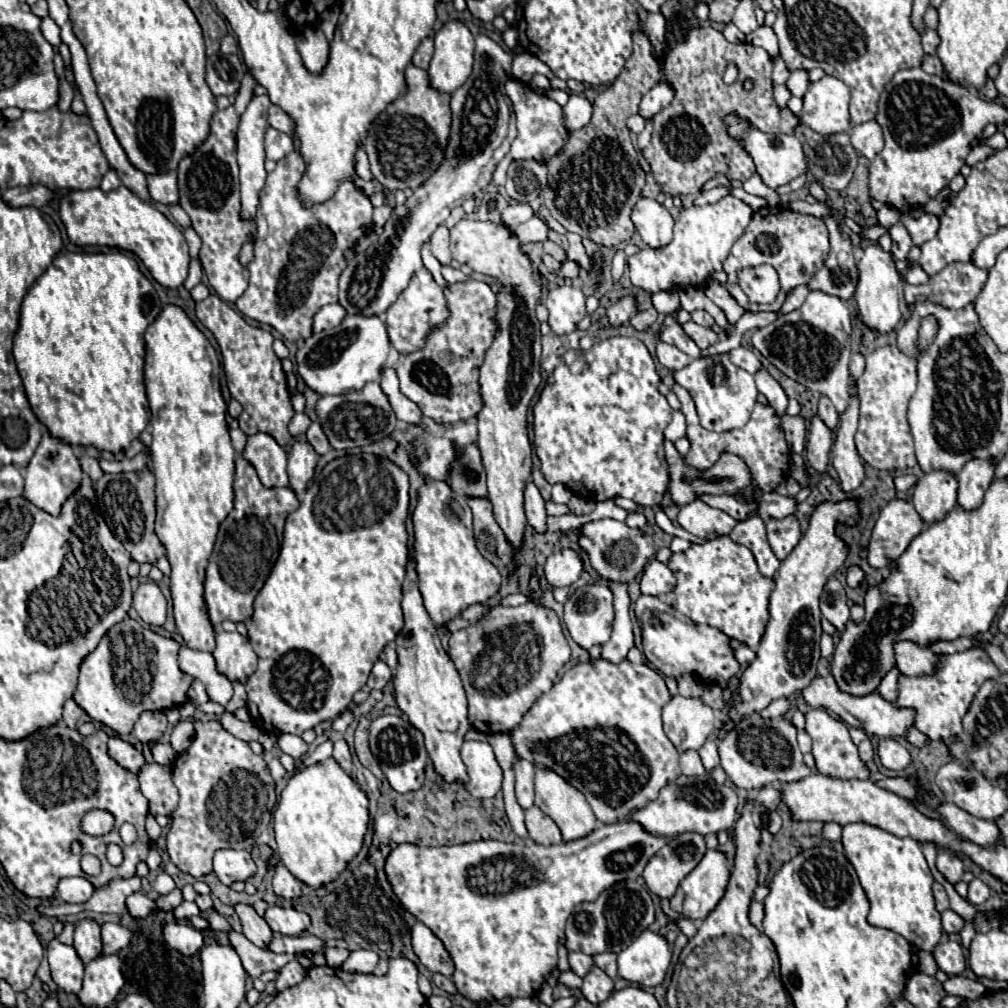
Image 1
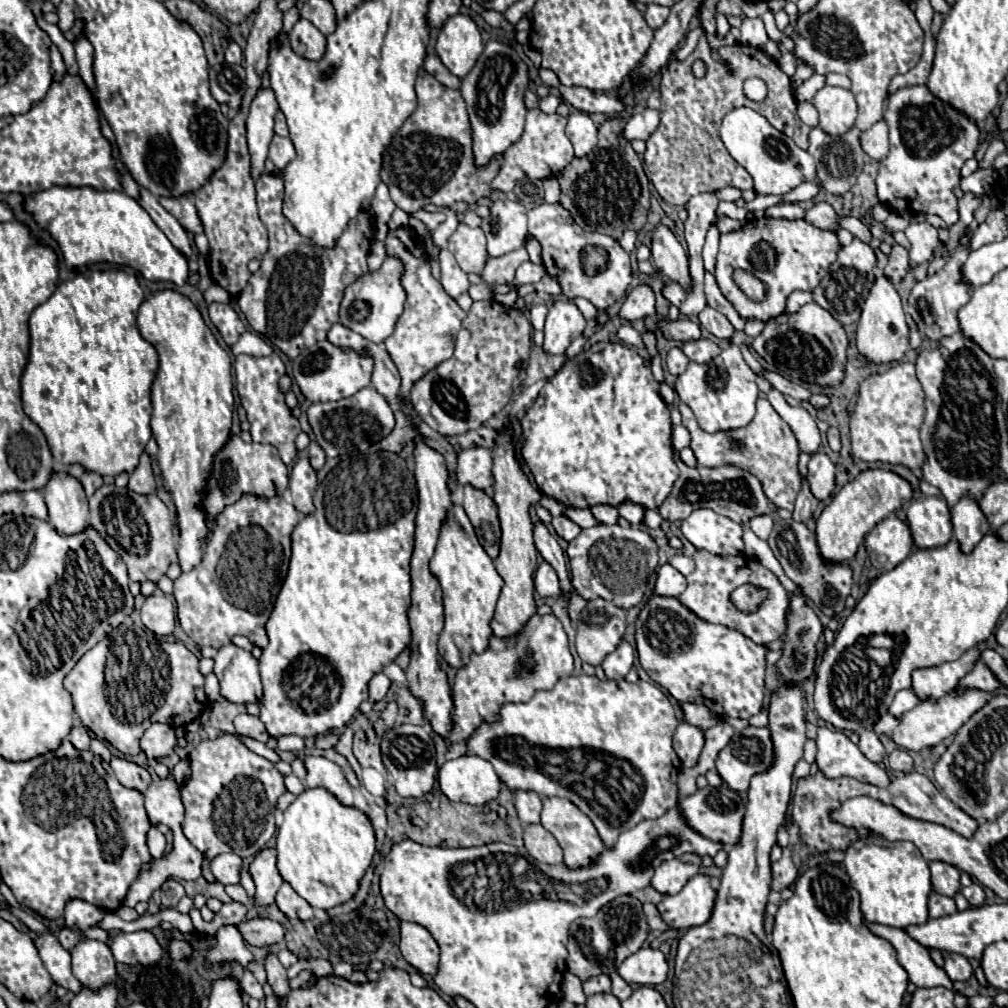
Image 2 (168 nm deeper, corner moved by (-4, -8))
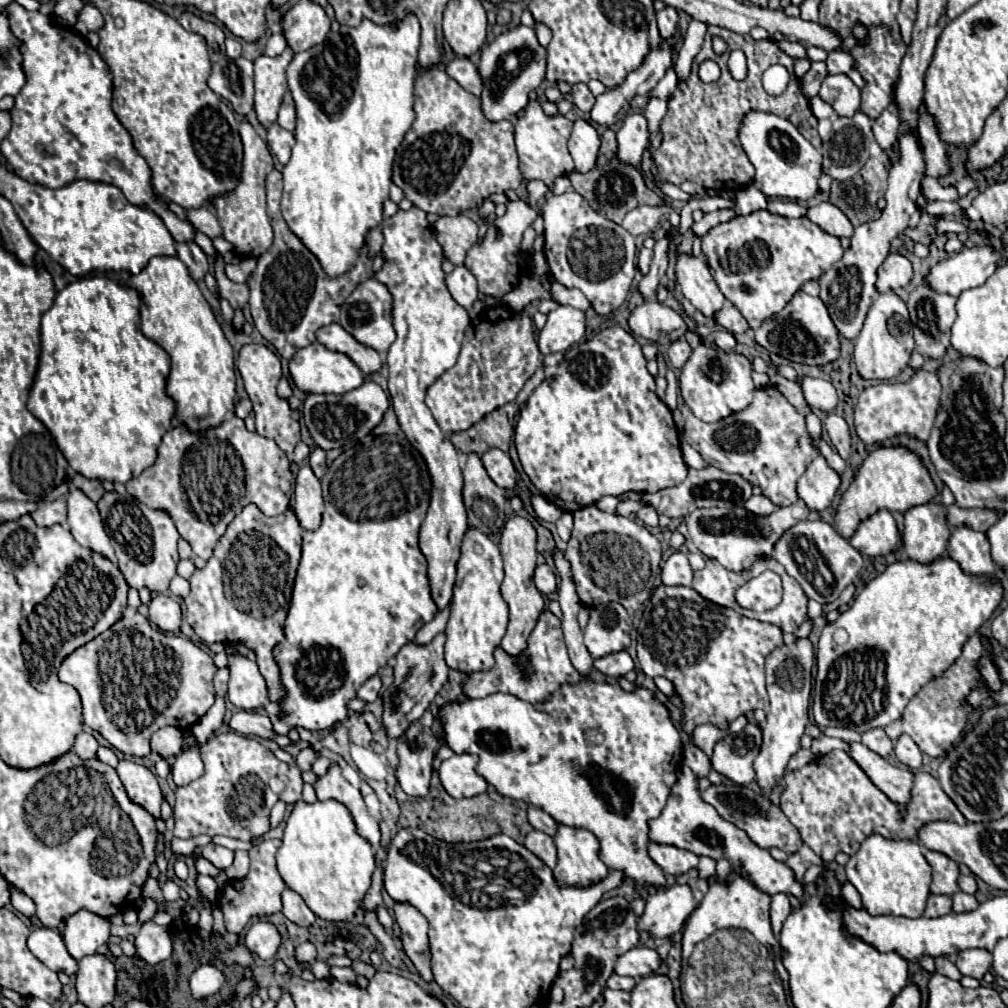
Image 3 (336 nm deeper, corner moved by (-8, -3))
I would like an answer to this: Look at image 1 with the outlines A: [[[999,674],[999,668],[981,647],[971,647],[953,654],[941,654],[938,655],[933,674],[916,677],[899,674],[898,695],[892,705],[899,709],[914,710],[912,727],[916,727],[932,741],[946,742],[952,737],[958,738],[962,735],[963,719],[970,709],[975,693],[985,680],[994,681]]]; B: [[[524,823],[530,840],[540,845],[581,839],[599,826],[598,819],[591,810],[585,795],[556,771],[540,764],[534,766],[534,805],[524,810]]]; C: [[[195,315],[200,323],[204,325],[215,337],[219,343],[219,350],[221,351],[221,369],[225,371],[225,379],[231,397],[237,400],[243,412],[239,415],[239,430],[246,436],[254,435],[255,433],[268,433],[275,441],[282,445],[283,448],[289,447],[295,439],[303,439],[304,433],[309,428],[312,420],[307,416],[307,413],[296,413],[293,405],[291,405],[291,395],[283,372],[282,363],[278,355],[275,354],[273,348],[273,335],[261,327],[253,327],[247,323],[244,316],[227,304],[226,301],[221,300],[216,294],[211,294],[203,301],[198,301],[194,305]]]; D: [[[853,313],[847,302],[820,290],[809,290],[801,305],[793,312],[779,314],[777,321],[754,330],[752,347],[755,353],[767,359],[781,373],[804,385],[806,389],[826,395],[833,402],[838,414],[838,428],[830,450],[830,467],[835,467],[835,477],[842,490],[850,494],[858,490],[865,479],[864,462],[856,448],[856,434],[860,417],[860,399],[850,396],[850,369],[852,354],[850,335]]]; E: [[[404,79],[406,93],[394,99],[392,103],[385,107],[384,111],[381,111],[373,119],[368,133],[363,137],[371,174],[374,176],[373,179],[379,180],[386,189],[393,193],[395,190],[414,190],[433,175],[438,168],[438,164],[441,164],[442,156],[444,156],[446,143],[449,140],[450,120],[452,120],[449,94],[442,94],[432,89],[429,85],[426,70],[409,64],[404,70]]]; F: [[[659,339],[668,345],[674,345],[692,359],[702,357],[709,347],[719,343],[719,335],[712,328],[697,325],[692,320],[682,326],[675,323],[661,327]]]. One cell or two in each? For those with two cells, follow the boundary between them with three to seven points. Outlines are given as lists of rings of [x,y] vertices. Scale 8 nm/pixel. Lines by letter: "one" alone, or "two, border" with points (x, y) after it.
A: one
B: two, border (534, 804), (556, 824), (563, 839)
C: two, border (295, 412), (287, 425), (288, 431), (295, 438)
D: two, border (850, 396), (848, 407), (842, 416), (842, 423), (839, 425)
E: one
F: two, border (682, 325), (684, 332), (704, 353)

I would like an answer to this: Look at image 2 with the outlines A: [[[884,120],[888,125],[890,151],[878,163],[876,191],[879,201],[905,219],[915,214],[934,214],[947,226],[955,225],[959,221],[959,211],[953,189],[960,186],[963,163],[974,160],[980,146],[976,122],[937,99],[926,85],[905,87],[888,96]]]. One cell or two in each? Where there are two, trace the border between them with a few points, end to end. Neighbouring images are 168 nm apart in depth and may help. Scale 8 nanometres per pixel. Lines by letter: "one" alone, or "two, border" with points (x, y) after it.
A: one

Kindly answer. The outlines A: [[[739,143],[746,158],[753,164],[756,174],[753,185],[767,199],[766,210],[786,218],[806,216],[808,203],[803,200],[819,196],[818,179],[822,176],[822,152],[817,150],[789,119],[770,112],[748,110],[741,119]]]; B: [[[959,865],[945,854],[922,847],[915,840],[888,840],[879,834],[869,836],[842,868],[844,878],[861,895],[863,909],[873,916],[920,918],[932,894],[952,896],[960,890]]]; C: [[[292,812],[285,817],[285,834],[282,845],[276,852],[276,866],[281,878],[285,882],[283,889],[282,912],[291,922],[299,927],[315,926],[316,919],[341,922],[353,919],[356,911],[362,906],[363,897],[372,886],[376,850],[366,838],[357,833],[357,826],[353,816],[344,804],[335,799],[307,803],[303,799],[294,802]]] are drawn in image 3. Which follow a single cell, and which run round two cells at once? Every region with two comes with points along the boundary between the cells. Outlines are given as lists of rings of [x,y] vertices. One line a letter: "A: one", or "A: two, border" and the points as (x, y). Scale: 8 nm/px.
A: two, border (768, 198), (789, 197), (802, 203)
B: two, border (922, 847), (924, 858), (931, 869), (930, 892)
C: two, border (286, 887), (288, 886), (293, 889), (319, 917)

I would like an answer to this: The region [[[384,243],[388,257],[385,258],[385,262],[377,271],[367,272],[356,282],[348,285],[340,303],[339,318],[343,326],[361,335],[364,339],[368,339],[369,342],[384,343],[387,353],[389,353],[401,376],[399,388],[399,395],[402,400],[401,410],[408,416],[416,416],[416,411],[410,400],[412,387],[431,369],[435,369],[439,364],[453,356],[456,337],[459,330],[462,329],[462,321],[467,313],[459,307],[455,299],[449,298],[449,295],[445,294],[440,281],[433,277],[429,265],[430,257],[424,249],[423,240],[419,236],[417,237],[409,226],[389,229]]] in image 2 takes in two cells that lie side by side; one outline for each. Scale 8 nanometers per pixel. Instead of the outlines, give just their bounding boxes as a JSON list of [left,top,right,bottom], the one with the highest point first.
[[384,226,467,416],[340,257,406,343]]

